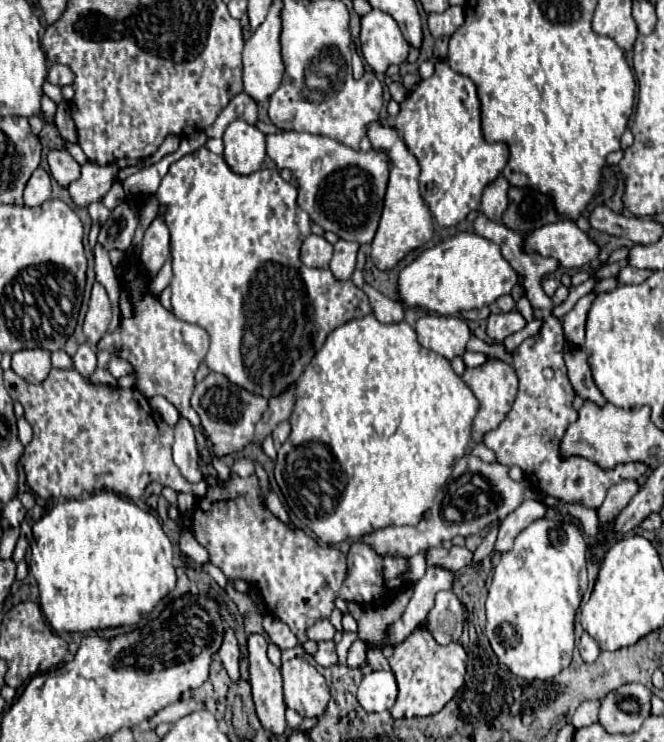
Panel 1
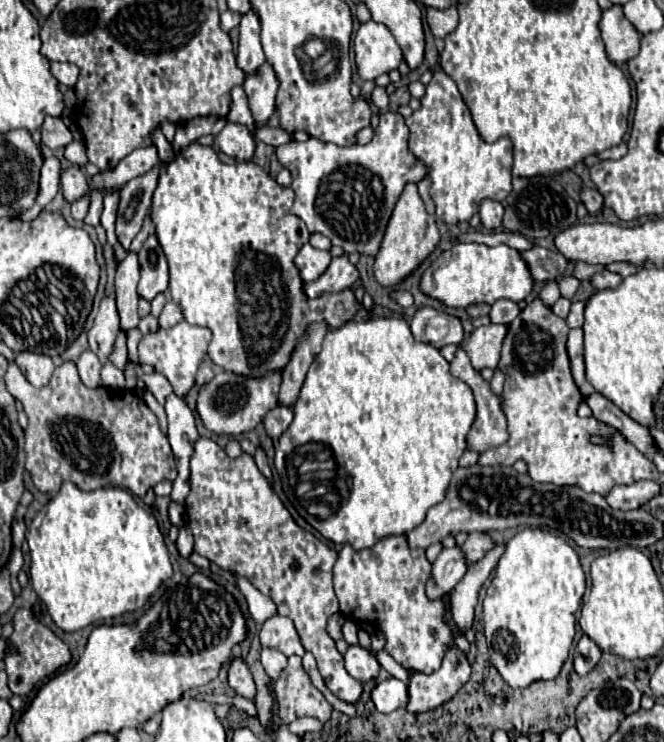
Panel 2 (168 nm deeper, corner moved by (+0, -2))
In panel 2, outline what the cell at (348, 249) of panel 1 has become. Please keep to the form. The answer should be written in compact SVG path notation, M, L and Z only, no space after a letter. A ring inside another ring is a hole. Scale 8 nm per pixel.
M343 254L333 258L325 274L315 282L305 284L303 290L309 298L315 298L317 294L323 294L323 292L341 292L345 288L351 288L357 280L359 280L357 268L349 262L347 254Z

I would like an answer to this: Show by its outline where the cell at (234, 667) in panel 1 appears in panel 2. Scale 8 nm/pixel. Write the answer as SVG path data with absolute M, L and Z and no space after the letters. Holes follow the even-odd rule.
M239 656L231 658L227 676L229 676L229 686L237 694L241 694L241 696L245 696L249 700L255 698L255 682L253 682L253 676L251 676L247 664L243 662L243 658L239 658Z

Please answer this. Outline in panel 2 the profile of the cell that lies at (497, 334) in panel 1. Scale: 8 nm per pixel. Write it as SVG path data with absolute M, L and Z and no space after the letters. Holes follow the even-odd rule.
M487 324L477 328L463 350L469 354L471 364L475 370L481 368L495 368L499 364L499 354L503 340L507 336L505 324Z

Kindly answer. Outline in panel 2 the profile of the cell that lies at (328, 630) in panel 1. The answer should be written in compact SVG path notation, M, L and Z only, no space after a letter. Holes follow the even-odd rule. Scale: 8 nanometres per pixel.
M337 612L337 614L333 614L329 618L329 622L327 622L327 634L333 640L339 640L341 638L341 624L343 624L343 620L345 620L345 616L341 612Z

